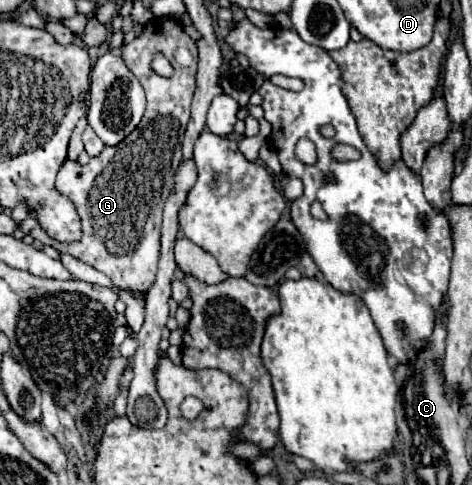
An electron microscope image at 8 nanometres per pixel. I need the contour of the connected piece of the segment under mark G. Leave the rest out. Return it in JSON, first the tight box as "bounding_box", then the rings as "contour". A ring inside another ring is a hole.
{"bounding_box":[21,18,197,296],"contour":[[[157,18],[145,26],[139,38],[123,48],[123,60],[139,78],[147,96],[147,108],[139,128],[135,128],[123,144],[103,148],[103,152],[97,158],[91,158],[85,166],[67,160],[55,178],[55,190],[73,202],[81,218],[81,238],[75,244],[53,240],[31,214],[21,222],[21,230],[23,234],[31,234],[35,240],[51,244],[59,252],[67,252],[97,268],[119,288],[145,296],[155,282],[157,272],[163,204],[169,198],[173,176],[181,164],[181,142],[191,116],[191,98],[195,92],[197,48],[195,40],[183,34],[179,22]],[[175,48],[189,48],[193,56],[193,64],[189,68],[181,66],[173,58]],[[155,54],[163,54],[171,62],[173,76],[159,80],[151,70]]]}

